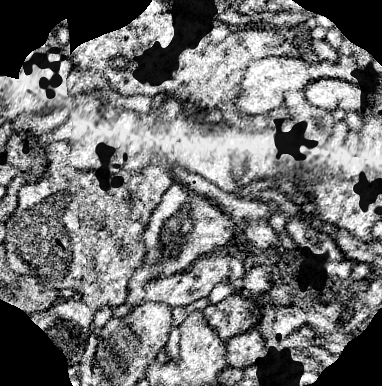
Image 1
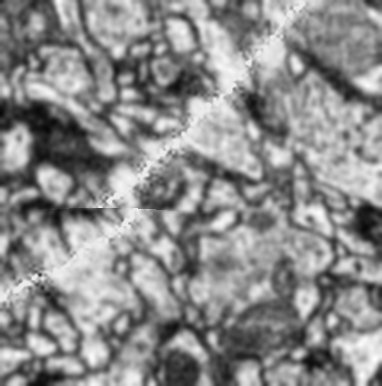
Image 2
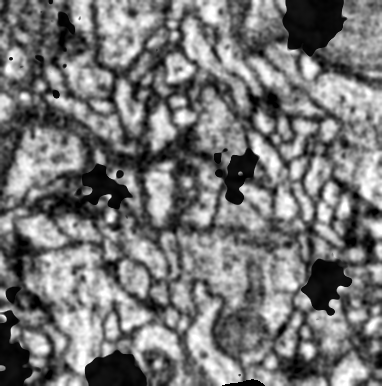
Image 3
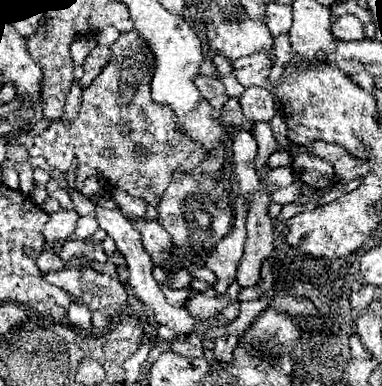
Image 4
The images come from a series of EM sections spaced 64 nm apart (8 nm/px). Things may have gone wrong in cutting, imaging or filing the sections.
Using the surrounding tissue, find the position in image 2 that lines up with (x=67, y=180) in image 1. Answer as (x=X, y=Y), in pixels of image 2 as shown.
(x=295, y=262)

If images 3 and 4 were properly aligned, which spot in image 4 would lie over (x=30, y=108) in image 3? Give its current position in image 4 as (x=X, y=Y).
(x=350, y=271)

